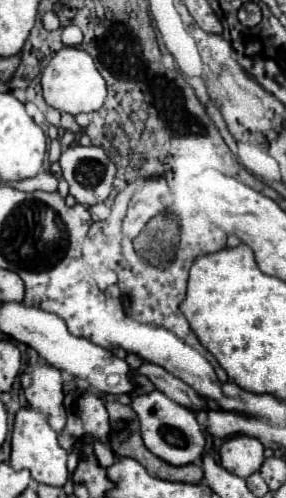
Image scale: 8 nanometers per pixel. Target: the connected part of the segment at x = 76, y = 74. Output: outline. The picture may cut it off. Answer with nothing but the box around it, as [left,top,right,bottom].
[41,46,107,116]

